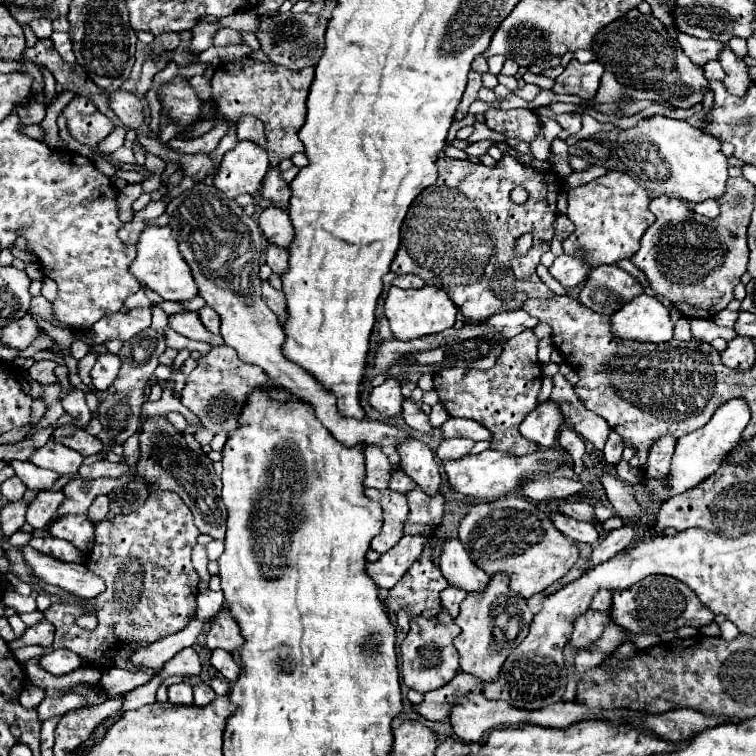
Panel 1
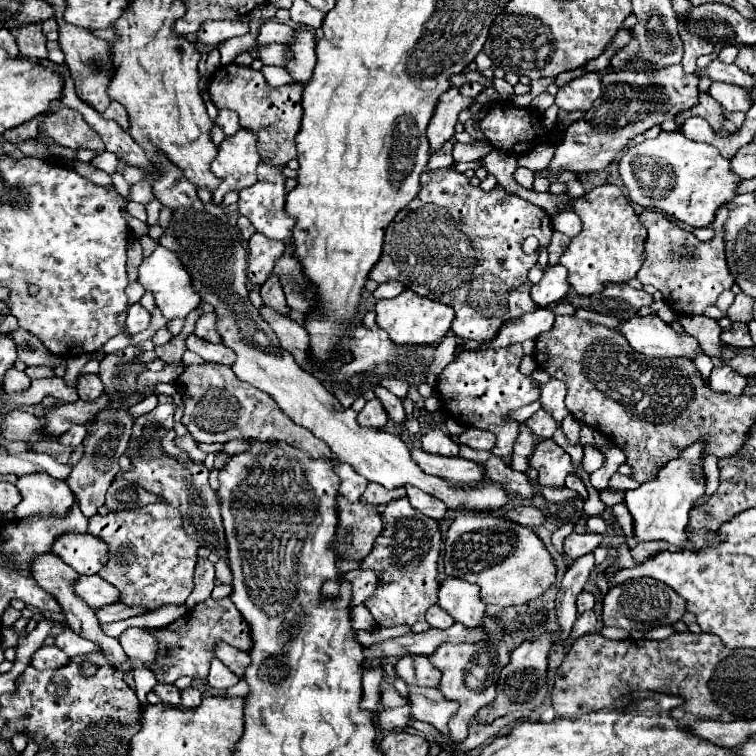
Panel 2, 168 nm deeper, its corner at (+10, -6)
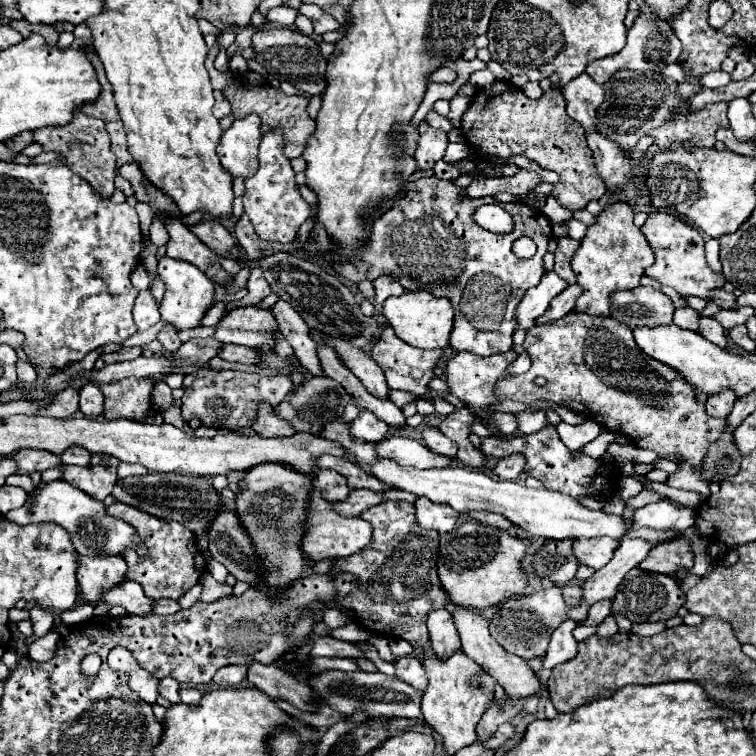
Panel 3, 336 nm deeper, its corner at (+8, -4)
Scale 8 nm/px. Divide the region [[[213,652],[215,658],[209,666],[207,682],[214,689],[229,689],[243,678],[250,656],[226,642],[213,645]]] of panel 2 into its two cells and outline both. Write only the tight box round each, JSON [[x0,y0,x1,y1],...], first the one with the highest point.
[[213,642,251,678],[207,658,242,690]]

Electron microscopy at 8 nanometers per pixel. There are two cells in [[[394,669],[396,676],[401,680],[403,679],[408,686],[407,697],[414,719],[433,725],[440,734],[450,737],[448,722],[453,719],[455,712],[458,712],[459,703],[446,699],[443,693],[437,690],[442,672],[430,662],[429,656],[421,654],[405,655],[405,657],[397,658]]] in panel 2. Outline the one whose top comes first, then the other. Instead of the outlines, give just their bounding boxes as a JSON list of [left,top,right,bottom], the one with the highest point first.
[[394,654,442,688],[407,686,459,737]]

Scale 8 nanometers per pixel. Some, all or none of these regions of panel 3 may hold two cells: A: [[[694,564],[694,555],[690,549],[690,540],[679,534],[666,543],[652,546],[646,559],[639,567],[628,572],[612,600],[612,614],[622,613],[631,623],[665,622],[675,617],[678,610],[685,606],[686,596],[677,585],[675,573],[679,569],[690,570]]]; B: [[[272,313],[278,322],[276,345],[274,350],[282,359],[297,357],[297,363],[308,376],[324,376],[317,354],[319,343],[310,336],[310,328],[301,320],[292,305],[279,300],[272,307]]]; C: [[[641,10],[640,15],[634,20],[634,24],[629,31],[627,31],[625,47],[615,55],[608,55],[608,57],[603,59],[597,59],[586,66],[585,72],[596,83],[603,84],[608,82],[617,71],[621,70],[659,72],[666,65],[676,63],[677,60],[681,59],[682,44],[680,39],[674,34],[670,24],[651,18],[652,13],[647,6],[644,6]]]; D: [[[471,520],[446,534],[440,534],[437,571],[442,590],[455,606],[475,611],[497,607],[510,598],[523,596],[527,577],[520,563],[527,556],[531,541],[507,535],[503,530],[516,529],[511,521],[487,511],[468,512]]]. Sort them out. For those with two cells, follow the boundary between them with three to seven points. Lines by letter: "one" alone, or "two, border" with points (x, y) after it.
A: two, border (638, 568), (656, 572), (674, 576)
B: two, border (279, 329), (279, 332), (293, 350), (293, 355)
C: one
D: two, border (471, 520), (495, 526), (502, 530)

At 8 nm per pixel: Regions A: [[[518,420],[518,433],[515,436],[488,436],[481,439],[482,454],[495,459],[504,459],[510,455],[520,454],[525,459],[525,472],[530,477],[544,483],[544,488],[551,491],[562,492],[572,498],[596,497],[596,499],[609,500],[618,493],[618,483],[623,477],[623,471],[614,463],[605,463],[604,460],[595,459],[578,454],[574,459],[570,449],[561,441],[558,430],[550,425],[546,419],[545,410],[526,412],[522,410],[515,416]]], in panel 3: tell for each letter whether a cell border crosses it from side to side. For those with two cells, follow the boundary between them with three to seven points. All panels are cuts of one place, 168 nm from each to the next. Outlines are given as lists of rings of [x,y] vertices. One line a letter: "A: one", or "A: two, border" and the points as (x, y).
A: two, border (548, 424), (535, 432), (518, 433)

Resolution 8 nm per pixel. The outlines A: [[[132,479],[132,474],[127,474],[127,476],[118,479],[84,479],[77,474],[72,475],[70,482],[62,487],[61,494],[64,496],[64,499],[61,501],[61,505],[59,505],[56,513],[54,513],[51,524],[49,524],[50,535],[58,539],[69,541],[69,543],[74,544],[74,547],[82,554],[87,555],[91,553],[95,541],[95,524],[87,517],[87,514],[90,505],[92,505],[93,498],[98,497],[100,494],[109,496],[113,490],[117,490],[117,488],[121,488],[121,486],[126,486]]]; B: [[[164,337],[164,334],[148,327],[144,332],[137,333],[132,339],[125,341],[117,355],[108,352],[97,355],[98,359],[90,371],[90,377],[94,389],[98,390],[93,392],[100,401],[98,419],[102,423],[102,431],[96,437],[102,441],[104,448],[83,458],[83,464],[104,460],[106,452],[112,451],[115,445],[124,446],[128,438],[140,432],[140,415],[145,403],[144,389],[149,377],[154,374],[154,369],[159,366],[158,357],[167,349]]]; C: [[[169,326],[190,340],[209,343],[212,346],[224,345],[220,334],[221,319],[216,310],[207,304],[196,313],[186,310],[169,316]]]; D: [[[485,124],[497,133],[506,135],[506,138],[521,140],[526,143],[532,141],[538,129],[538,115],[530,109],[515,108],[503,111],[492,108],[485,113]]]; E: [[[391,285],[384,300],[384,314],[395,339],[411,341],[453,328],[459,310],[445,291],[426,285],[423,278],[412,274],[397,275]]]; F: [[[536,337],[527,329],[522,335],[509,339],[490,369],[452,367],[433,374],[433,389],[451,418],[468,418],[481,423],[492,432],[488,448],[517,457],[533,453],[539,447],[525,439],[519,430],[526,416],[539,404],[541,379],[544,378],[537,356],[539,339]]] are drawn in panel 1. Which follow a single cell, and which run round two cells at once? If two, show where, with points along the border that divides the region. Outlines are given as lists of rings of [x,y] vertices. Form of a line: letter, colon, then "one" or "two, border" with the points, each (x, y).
A: two, border (86, 515), (67, 514), (51, 522)
B: two, border (117, 355), (120, 364), (115, 377), (106, 388), (98, 391)
C: two, border (198, 312), (198, 318), (201, 322), (210, 331), (219, 334)
D: one
E: two, border (392, 286), (395, 285), (400, 288), (409, 289), (425, 286)
F: one

